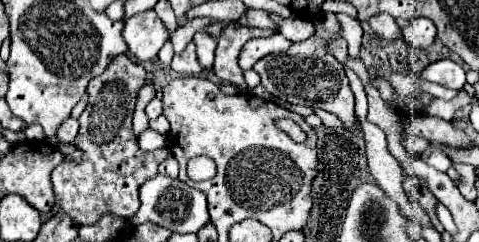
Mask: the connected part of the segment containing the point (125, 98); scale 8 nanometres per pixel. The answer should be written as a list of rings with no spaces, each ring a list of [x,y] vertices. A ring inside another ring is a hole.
[[[119,55],[109,63],[109,67],[89,81],[87,93],[89,103],[79,117],[81,135],[73,145],[85,151],[85,161],[63,163],[51,173],[55,203],[81,225],[93,225],[103,213],[113,213],[129,219],[139,209],[139,187],[157,175],[157,167],[171,153],[163,147],[157,151],[141,151],[137,137],[133,133],[131,115],[135,107],[135,95],[145,83],[145,69],[127,55]]]

